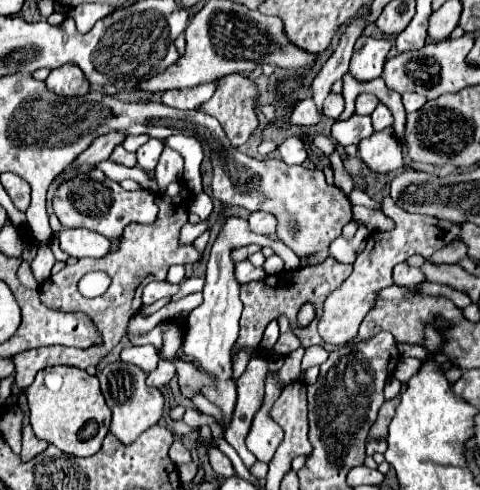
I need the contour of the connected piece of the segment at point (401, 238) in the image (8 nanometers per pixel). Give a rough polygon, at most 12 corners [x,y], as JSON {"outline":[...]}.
{"outline":[[391,197],[393,231],[375,231],[353,273],[325,301],[319,335],[347,345],[391,271],[413,253],[431,257],[445,231]]}

